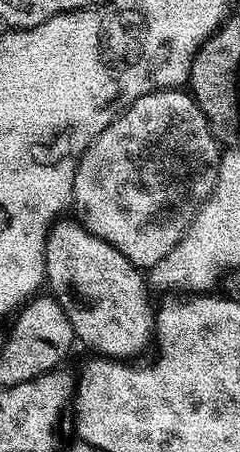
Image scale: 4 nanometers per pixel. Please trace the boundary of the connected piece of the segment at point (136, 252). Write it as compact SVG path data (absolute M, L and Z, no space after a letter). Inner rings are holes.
M182 88L158 89L149 95L141 95L141 99L137 99L123 112L118 113L113 119L113 123L109 123L109 127L105 127L105 131L101 131L101 135L97 135L97 139L93 139L93 143L87 148L85 155L81 155L73 179L73 195L71 196L74 216L83 228L88 229L93 235L97 235L97 239L101 239L117 251L121 251L121 255L125 255L125 259L129 259L129 263L133 263L140 271L149 271L183 238L185 231L191 225L192 219L195 218L195 213L213 191L219 174L220 156L221 146L216 141L201 107L195 102L190 92L184 91Z

